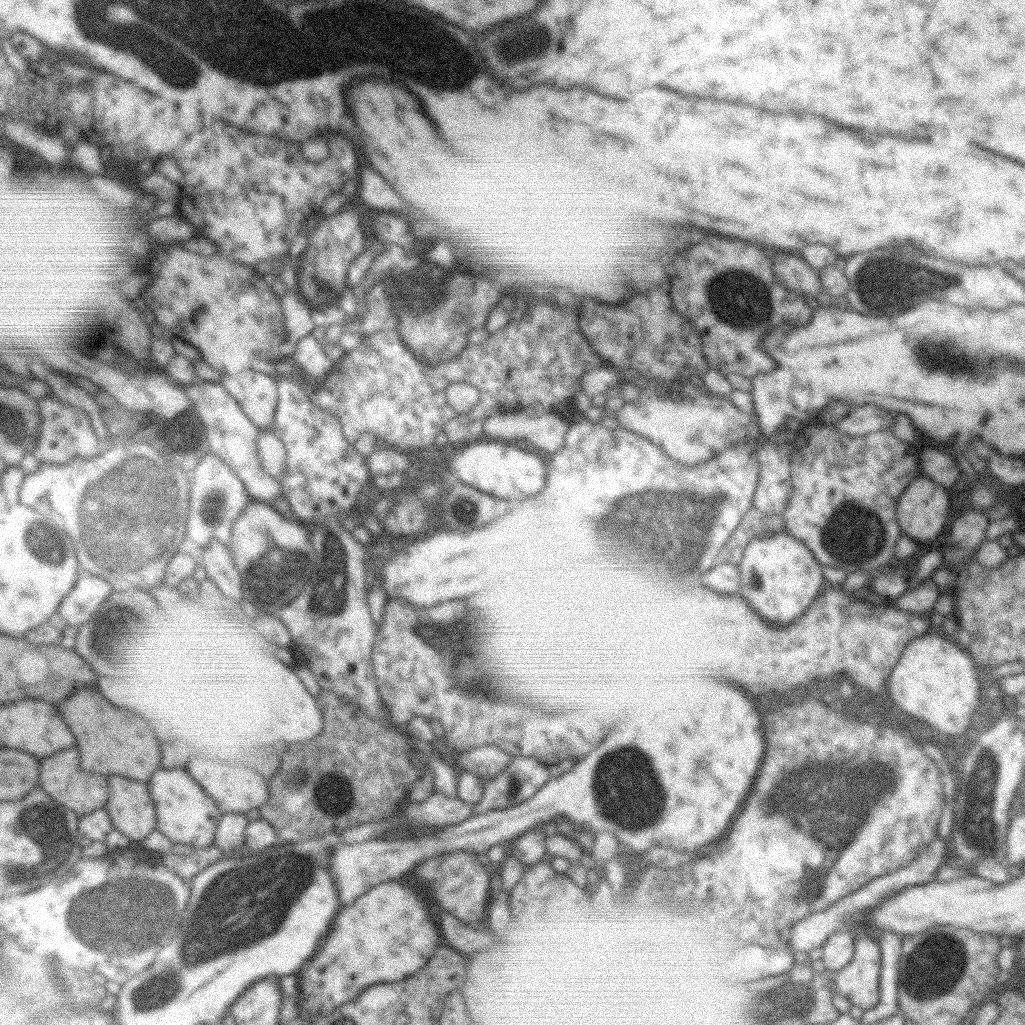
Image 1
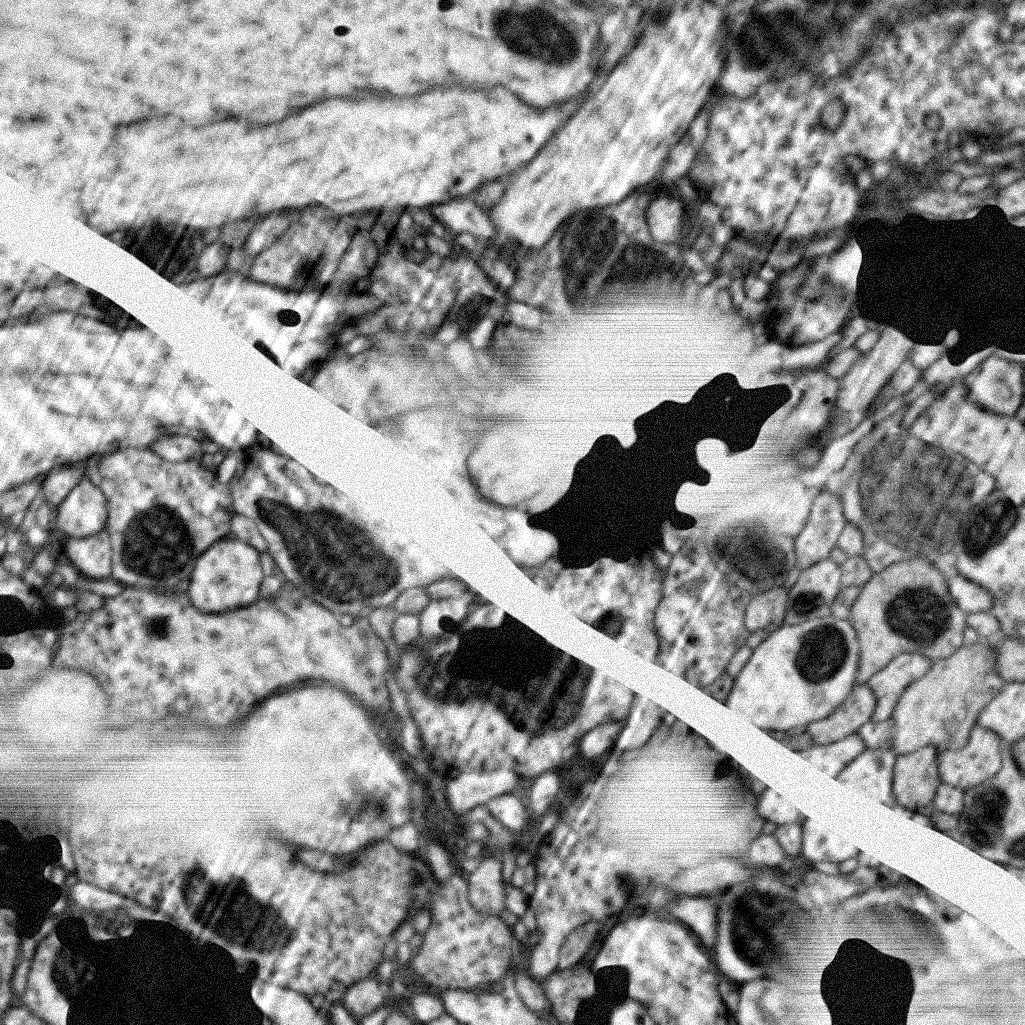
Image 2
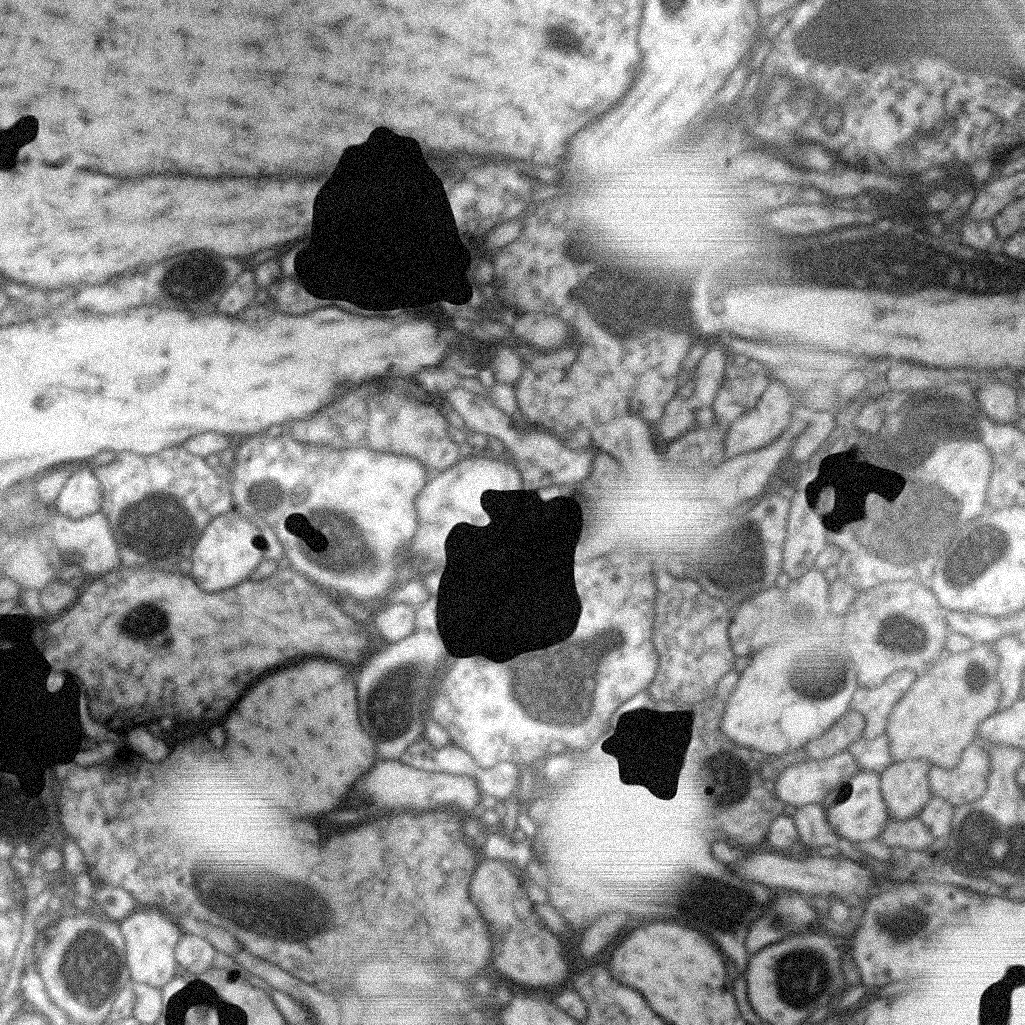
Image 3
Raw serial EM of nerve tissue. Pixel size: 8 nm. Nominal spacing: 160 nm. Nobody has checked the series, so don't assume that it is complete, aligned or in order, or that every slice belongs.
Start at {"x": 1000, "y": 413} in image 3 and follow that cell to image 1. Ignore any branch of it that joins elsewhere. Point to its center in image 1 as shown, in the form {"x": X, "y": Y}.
{"x": 66, "y": 432}

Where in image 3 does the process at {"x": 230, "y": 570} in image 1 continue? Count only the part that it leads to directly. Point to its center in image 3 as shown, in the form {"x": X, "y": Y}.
{"x": 804, "y": 534}

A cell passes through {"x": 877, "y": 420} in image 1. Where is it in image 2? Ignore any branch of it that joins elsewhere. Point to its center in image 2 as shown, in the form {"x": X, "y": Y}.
{"x": 175, "y": 449}

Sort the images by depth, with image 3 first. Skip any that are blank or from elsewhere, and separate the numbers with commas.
3, 2, 1

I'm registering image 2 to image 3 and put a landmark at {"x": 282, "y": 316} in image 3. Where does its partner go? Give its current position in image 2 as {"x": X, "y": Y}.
{"x": 265, "y": 280}

